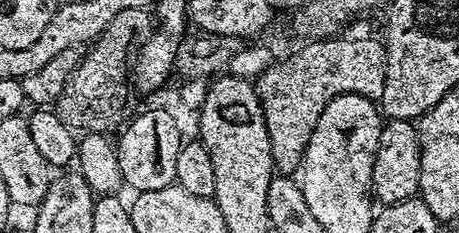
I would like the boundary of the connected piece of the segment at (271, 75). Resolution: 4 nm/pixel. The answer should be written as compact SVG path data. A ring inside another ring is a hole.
M338 36L314 41L302 54L286 62L274 61L256 79L255 85L265 109L267 132L273 149L274 167L289 176L305 161L305 149L315 132L316 122L331 101L344 94L362 94L380 100L385 87L384 41L377 38Z

